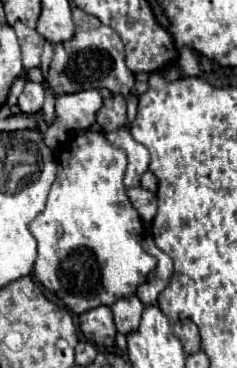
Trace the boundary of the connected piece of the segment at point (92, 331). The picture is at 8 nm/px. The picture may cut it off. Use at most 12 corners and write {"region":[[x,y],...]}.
{"region":[[108,306],[80,314],[80,330],[102,348],[114,346]]}

